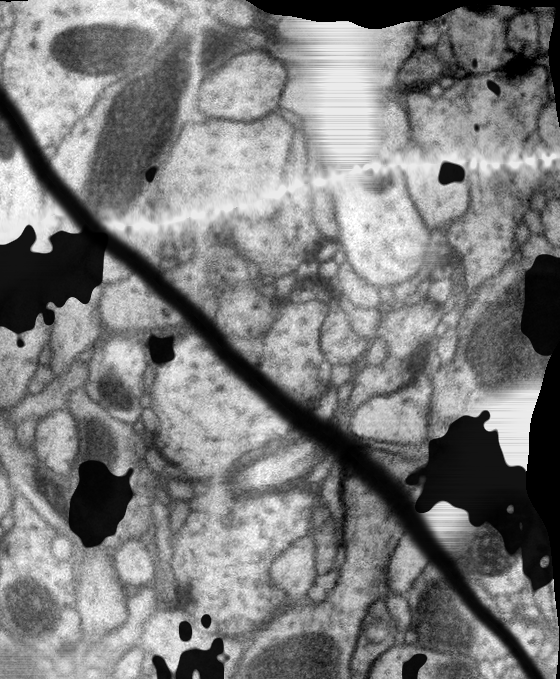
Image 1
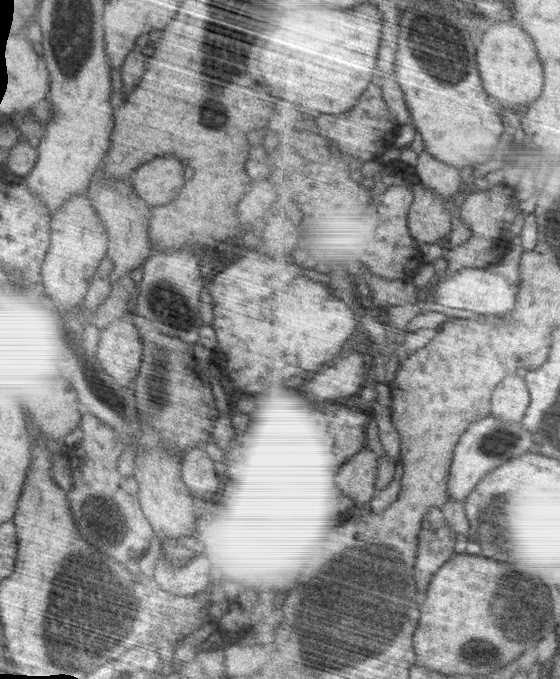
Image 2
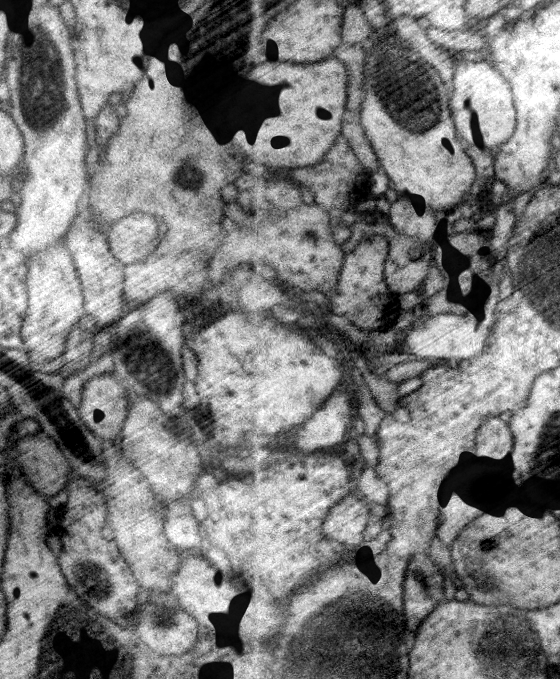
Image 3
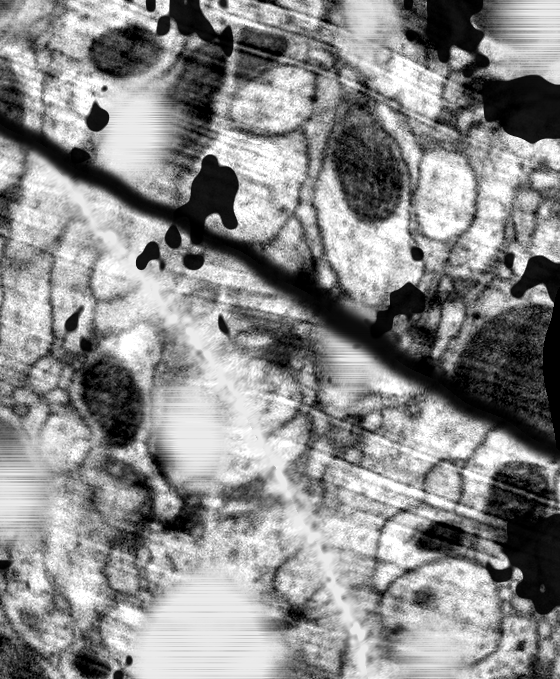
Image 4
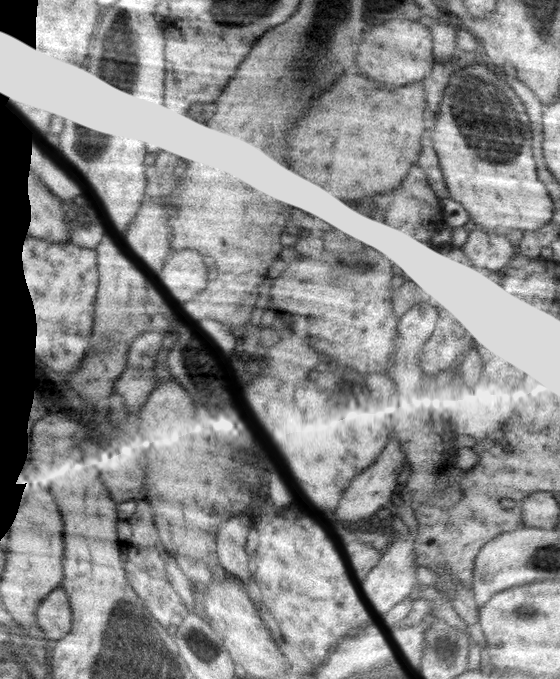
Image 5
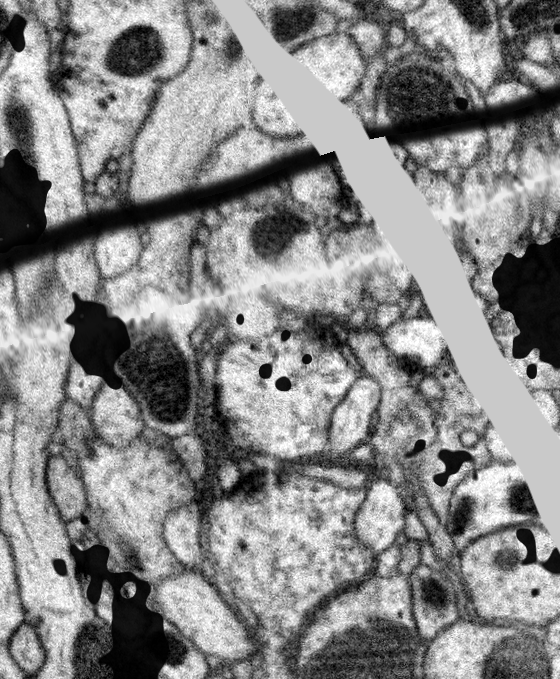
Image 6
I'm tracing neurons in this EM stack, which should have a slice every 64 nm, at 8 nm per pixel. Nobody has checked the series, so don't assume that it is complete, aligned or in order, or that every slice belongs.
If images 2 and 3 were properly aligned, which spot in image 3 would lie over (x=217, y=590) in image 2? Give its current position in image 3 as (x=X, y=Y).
(x=206, y=647)

